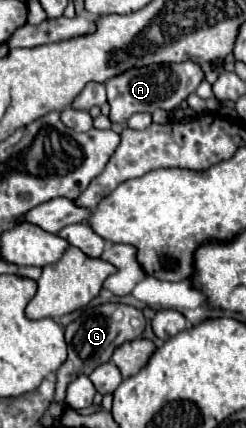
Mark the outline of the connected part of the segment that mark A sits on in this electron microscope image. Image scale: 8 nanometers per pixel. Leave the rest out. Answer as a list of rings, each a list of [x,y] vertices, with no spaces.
[[[194,61],[184,63],[166,63],[166,65],[150,65],[142,69],[130,69],[118,77],[112,77],[106,81],[108,91],[108,103],[110,103],[110,121],[124,123],[134,113],[146,111],[152,113],[154,109],[162,107],[166,111],[176,109],[190,93],[196,91],[196,87],[204,81],[204,71]]]

